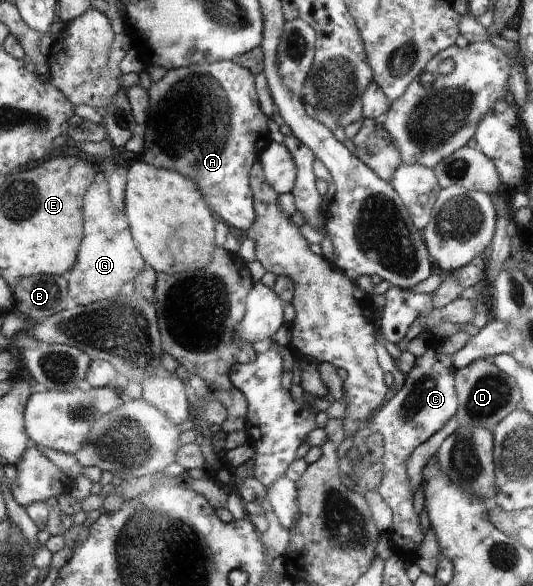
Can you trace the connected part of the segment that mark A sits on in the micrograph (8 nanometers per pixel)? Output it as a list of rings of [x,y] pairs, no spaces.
[[[233,60],[193,64],[173,68],[148,89],[149,109],[144,133],[145,149],[141,161],[167,170],[175,170],[191,178],[212,207],[213,213],[235,229],[246,231],[255,219],[253,196],[249,189],[249,169],[257,155],[272,142],[267,131],[267,116],[259,107],[255,89],[255,74]]]

